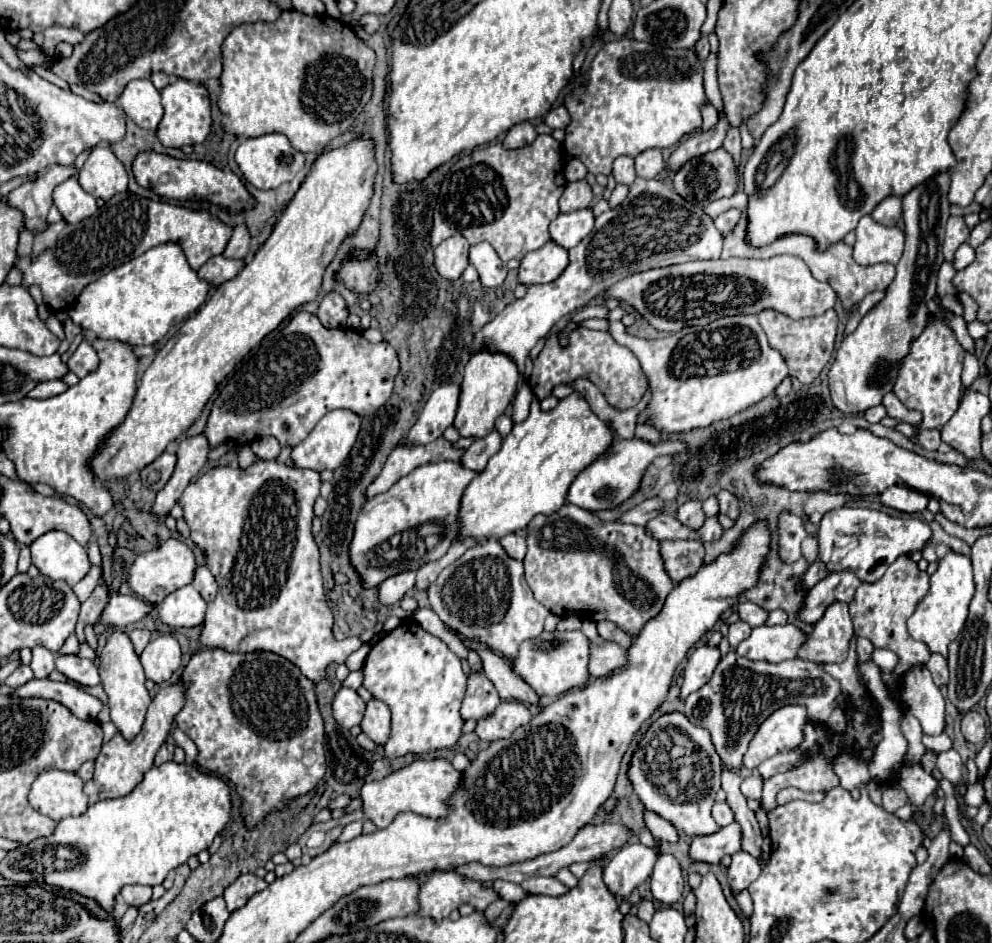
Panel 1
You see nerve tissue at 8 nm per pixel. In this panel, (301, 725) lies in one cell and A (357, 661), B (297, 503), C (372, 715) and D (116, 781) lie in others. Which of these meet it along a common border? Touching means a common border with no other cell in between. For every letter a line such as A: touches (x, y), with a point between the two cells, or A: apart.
A: apart
B: touches (265, 651)
C: apart
D: touches (184, 699)

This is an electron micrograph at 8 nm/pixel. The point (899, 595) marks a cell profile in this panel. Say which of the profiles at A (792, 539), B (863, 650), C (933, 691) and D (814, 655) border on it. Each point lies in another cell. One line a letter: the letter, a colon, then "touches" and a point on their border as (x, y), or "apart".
A: apart
B: touches (868, 640)
C: touches (910, 669)
D: touches (850, 619)

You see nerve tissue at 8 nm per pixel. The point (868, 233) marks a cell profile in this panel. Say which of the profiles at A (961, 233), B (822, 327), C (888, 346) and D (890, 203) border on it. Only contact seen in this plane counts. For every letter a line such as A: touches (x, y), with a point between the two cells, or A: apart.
A: apart
B: apart
C: touches (903, 245)
D: touches (880, 222)

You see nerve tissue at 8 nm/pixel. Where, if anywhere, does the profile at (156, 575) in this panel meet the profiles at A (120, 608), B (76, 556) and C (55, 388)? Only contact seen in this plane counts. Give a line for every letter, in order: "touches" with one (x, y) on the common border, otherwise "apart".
A: touches (143, 599)
B: apart
C: apart

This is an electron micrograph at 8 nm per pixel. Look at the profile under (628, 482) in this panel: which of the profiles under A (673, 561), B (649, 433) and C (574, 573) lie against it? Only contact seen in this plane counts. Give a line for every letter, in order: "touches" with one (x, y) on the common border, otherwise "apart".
A: apart
B: touches (646, 440)
C: touches (580, 507)

